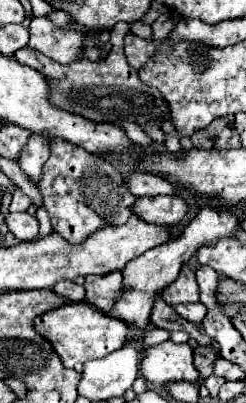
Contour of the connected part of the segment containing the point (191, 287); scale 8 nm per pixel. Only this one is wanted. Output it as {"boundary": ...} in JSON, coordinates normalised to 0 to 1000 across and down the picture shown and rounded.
{"boundary":[[[744,655],[736,680],[711,695],[711,705],[671,715],[663,744],[695,759],[809,749],[809,715],[801,715],[801,700],[793,700],[793,675],[760,655]]]}

